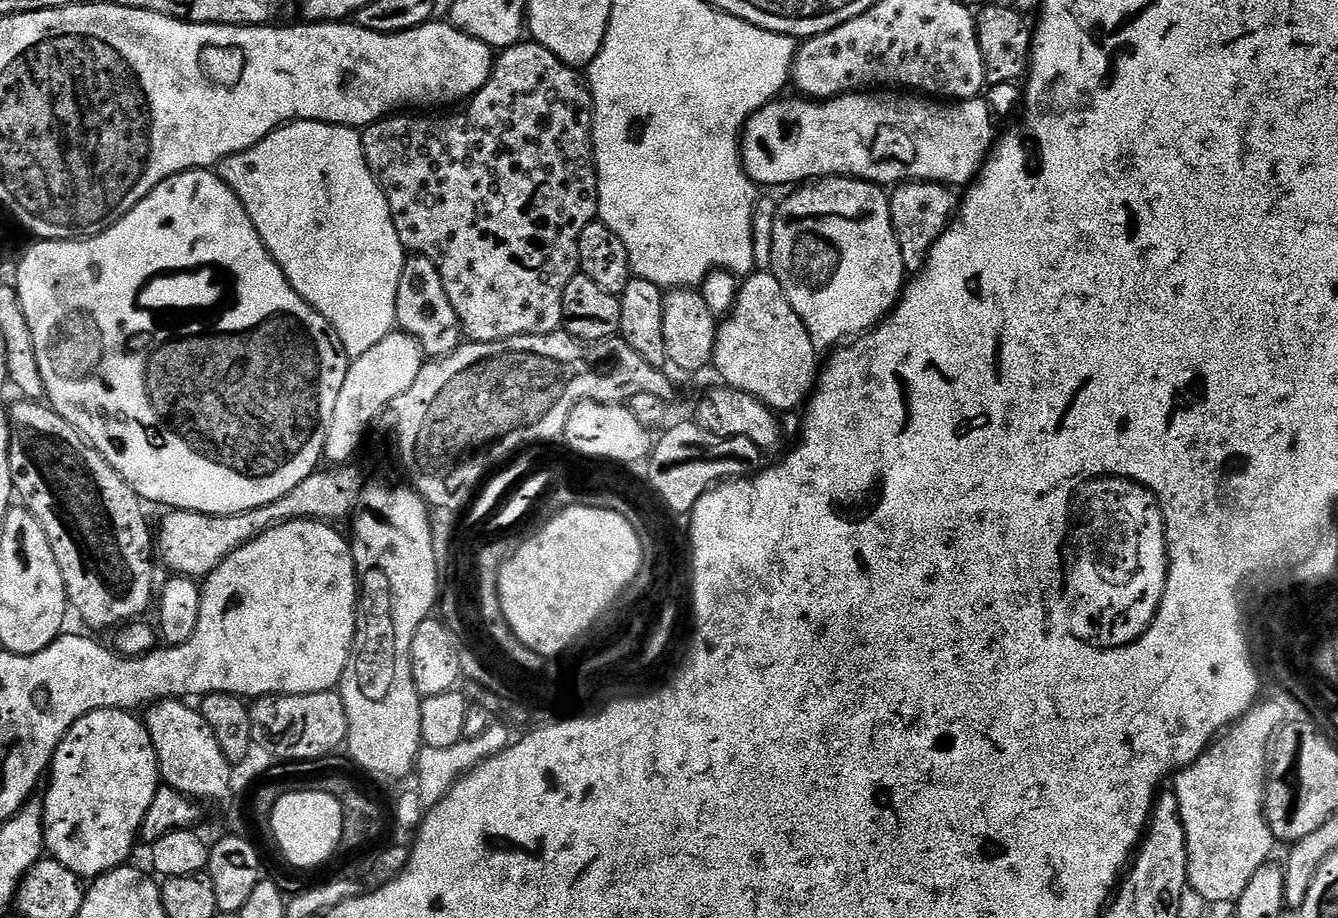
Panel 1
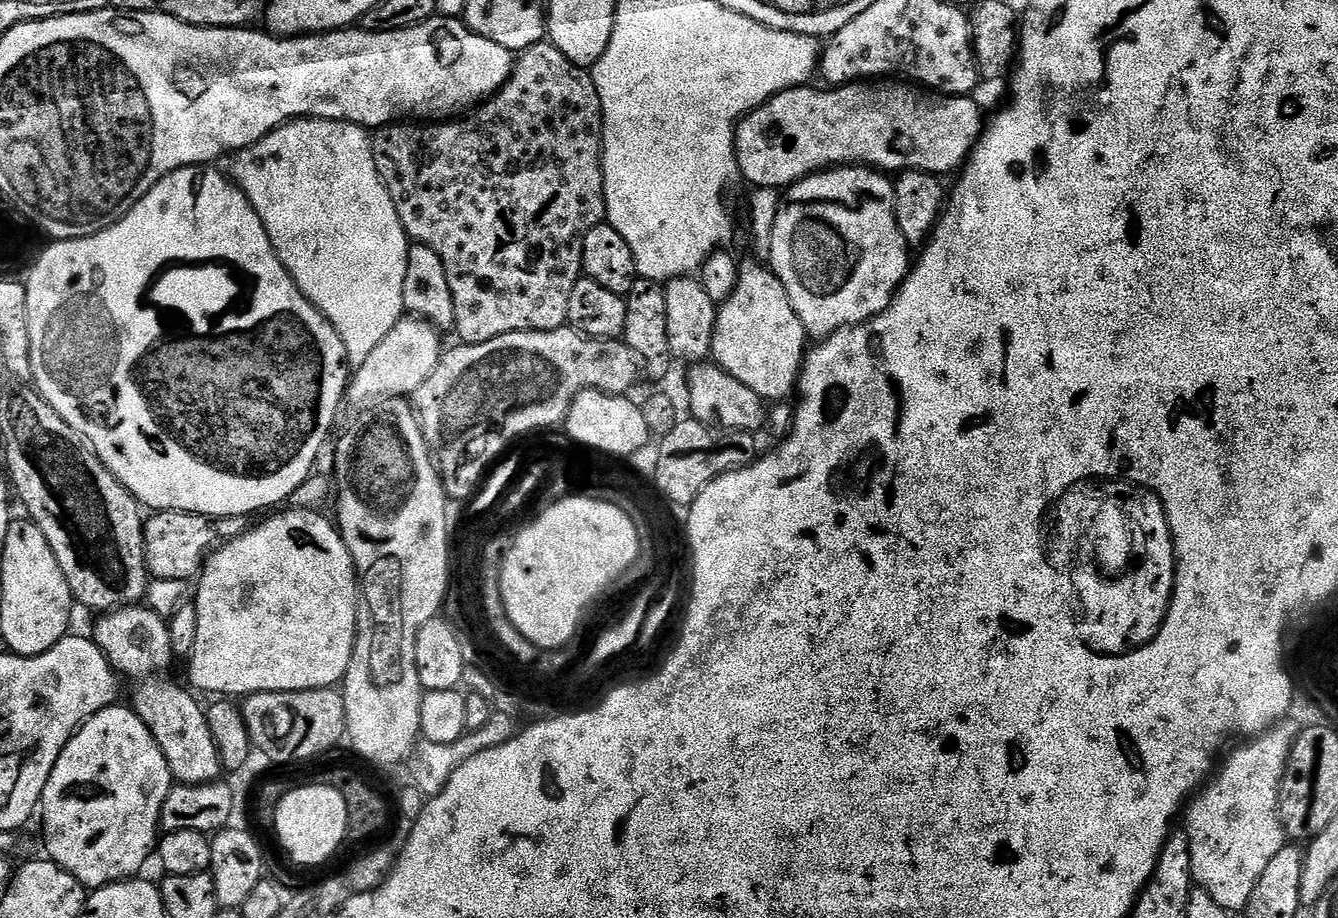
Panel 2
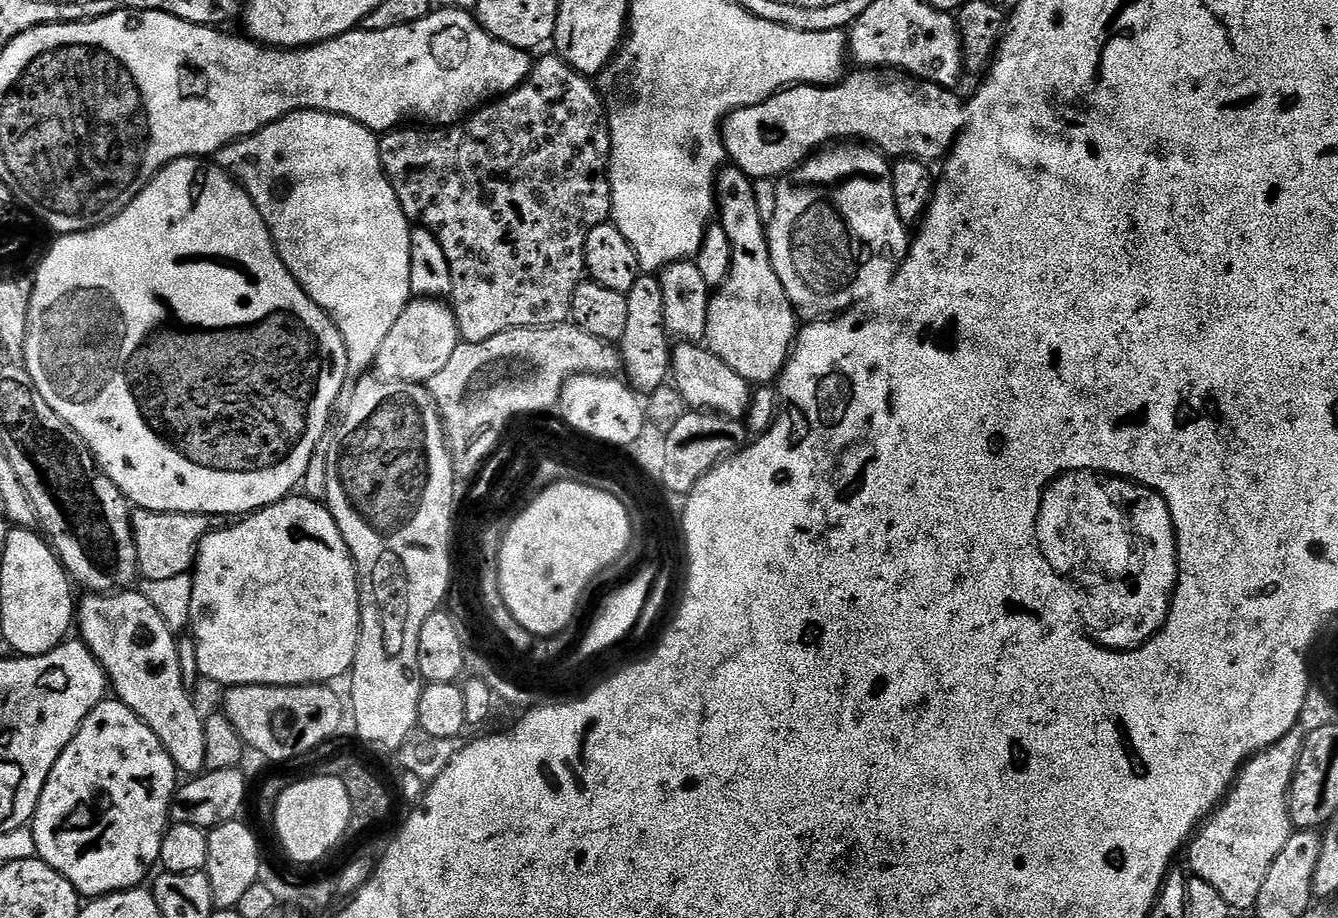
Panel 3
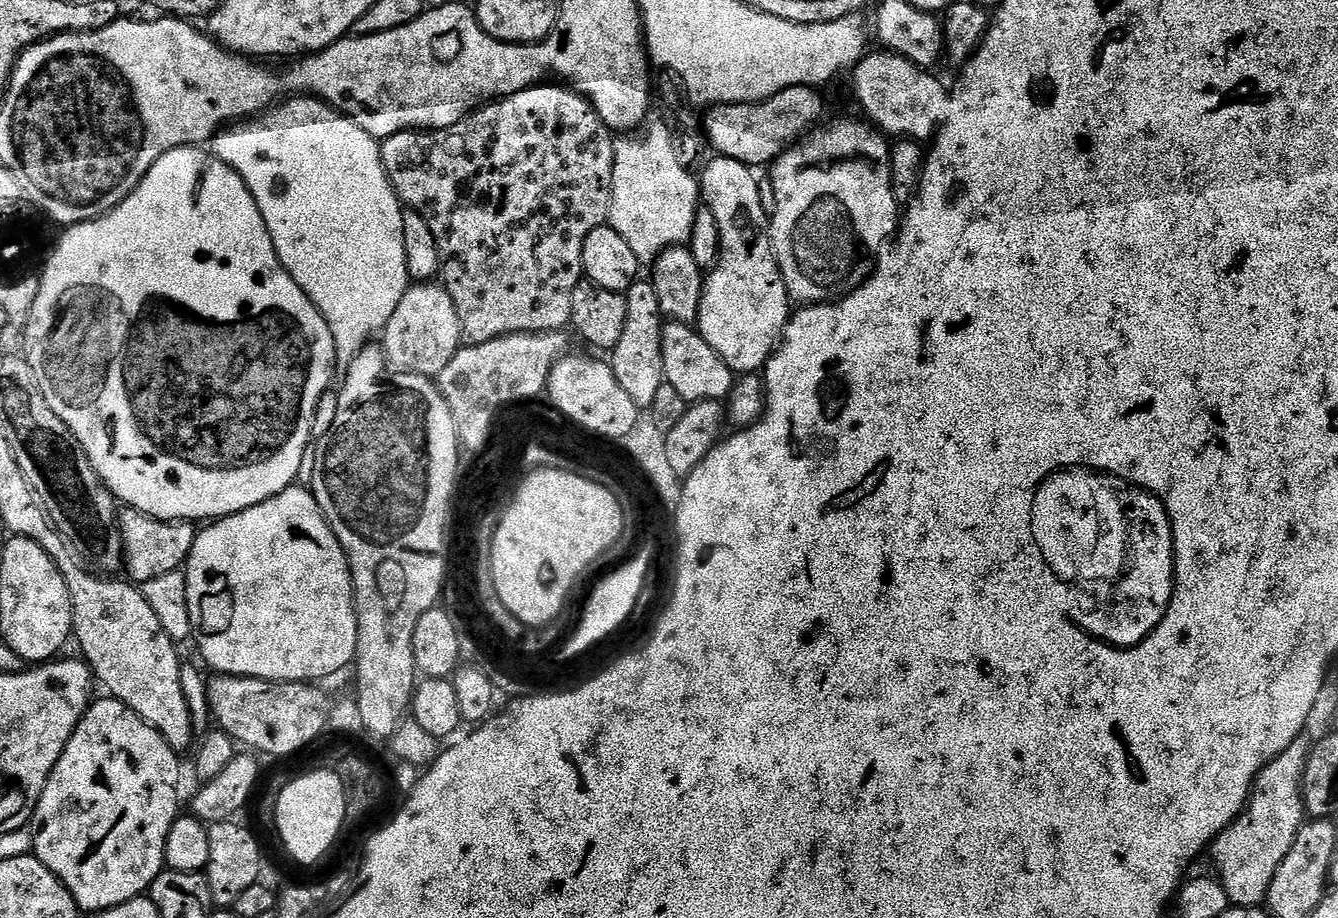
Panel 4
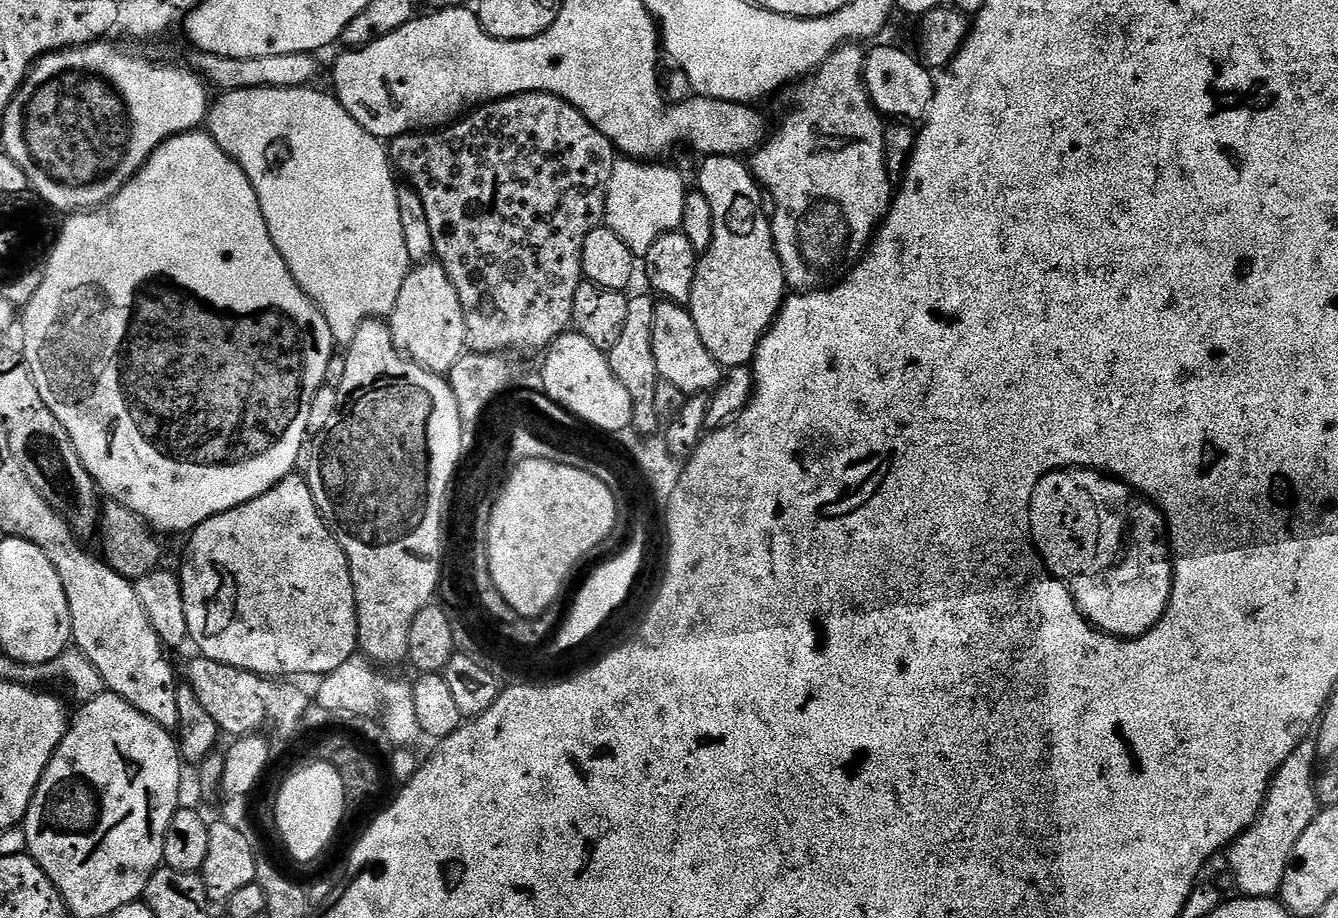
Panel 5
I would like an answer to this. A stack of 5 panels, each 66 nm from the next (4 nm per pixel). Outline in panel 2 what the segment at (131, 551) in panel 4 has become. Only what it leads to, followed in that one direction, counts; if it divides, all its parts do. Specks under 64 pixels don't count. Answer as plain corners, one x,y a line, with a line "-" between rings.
153,511
144,522
144,553
149,573
155,579
195,581
204,567
206,557
217,547
218,542
240,536
249,528
250,520
246,516
226,516
211,520
193,512

